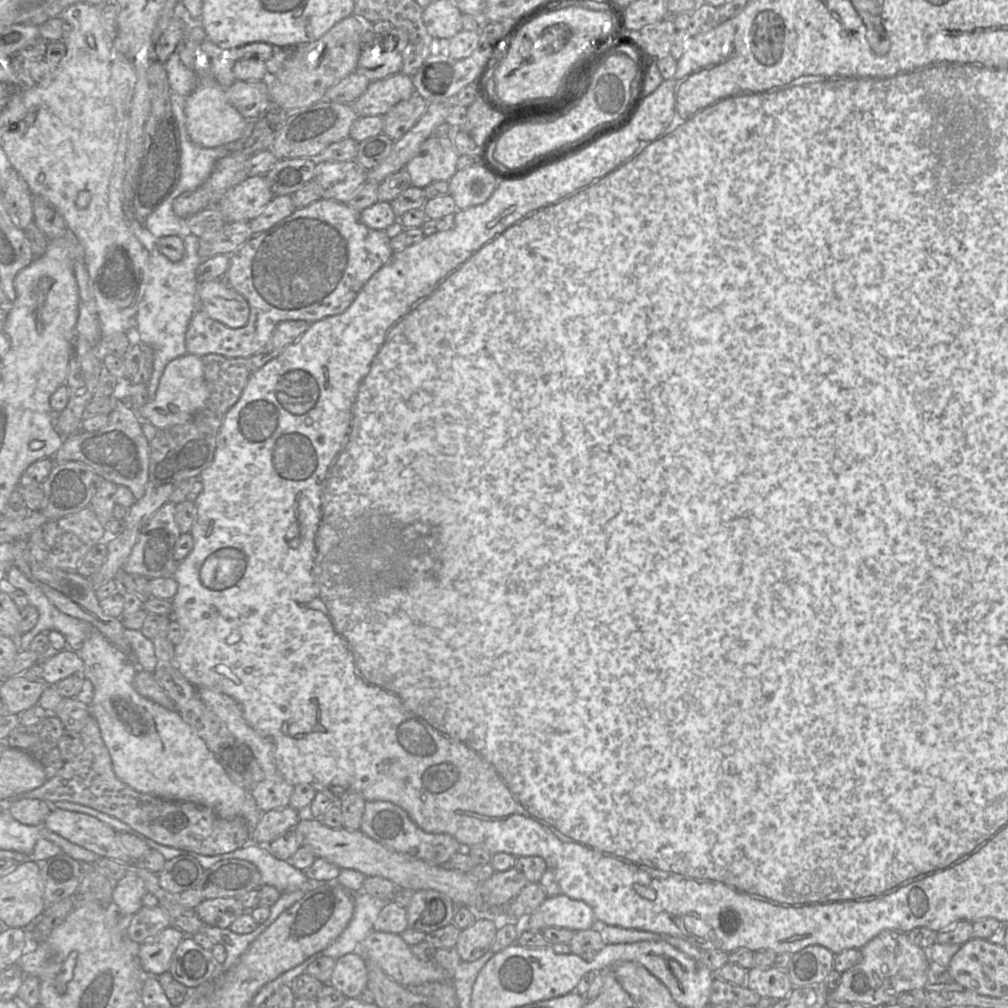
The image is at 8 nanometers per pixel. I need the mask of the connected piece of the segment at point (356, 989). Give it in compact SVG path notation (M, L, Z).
M360 952L348 953L336 959L329 984L347 998L358 998L367 987L367 968Z

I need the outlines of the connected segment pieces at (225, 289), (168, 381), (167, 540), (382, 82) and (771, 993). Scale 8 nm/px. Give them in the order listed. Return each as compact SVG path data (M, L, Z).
M224 279L199 284L198 308L211 319L232 329L244 327L250 315L247 300Z
M187 353L172 360L166 366L154 399L142 406L137 414L140 419L148 421L158 430L166 429L188 422L197 412L204 408L209 396L202 359Z
M167 502L151 517L122 567L124 572L140 575L148 579L173 577L178 565L173 556L174 548L181 535L180 528L175 519L175 506L172 502Z
M398 72L386 78L373 80L351 106L358 115L384 116L398 102L415 92L412 76Z
M753 966L748 970L746 986L761 997L772 997L781 1000L793 989L786 970L775 966L761 969Z

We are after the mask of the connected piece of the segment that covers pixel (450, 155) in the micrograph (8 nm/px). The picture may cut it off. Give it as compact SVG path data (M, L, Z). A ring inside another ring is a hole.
M431 135L406 164L414 187L424 189L435 181L449 181L457 171L459 154L451 139Z

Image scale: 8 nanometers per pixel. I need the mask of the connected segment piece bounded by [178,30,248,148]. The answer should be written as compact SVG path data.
M188 30L178 45L181 62L193 70L197 77L197 85L185 102L186 128L191 140L205 148L215 148L239 140L248 120L227 100L225 89L214 78L208 55L201 49L199 42L190 38Z

